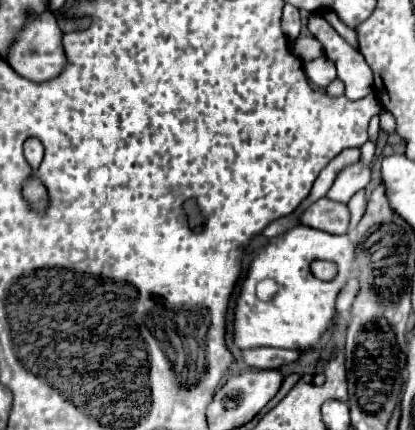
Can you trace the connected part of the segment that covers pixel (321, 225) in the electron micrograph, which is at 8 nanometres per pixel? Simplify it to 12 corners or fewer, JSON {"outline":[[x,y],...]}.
{"outline":[[321,198],[305,210],[301,224],[345,234],[347,204]]}

